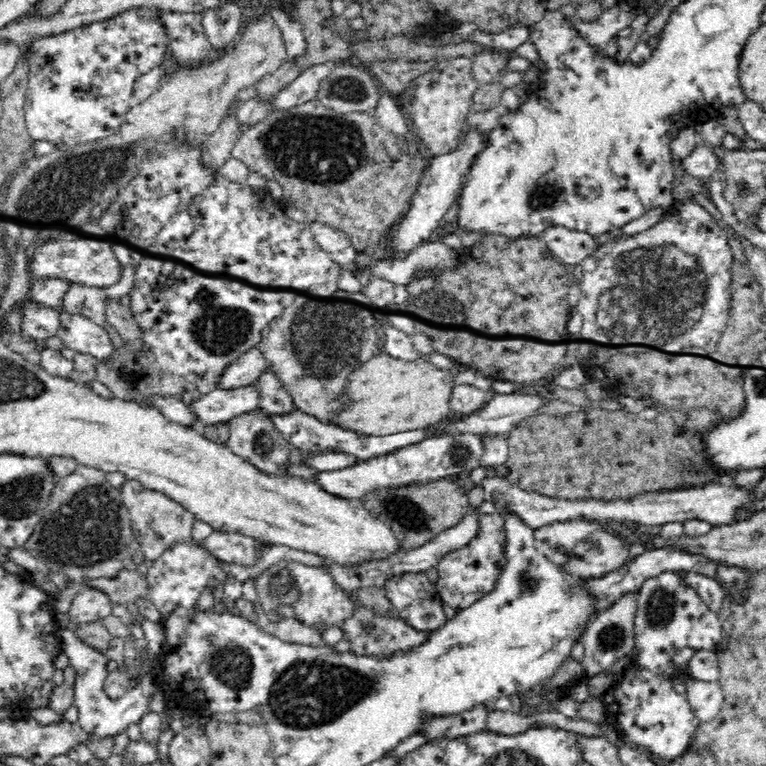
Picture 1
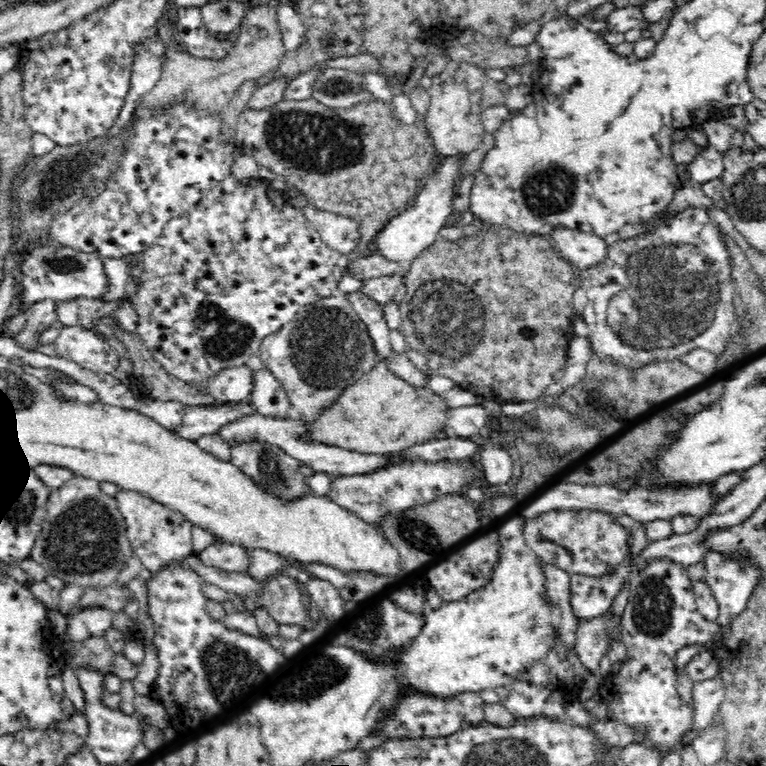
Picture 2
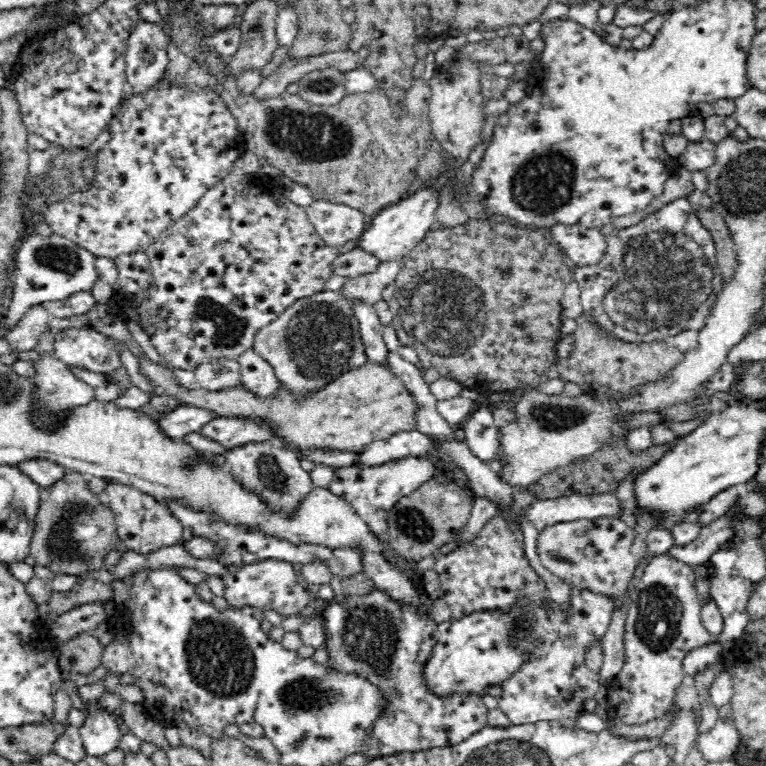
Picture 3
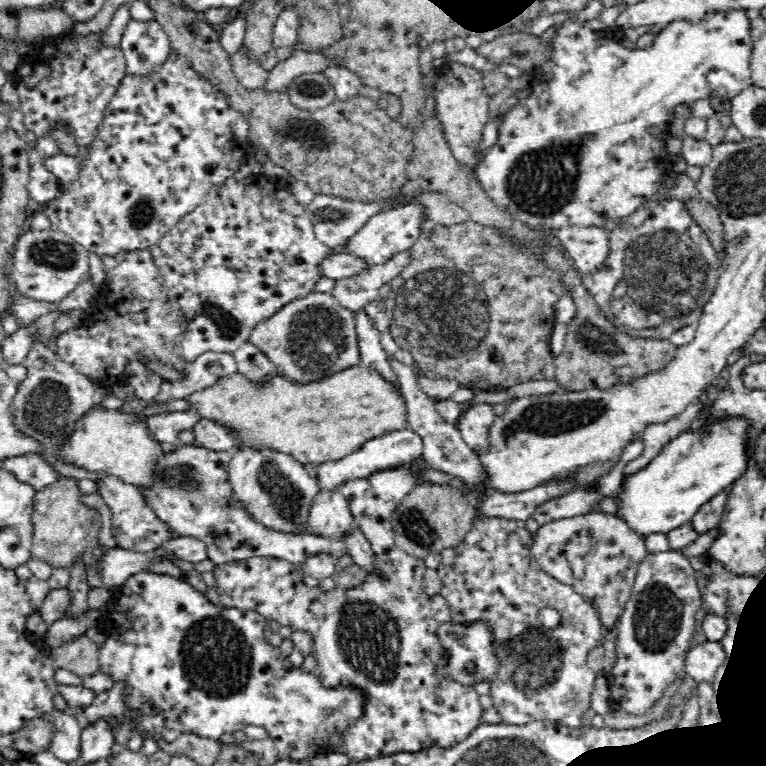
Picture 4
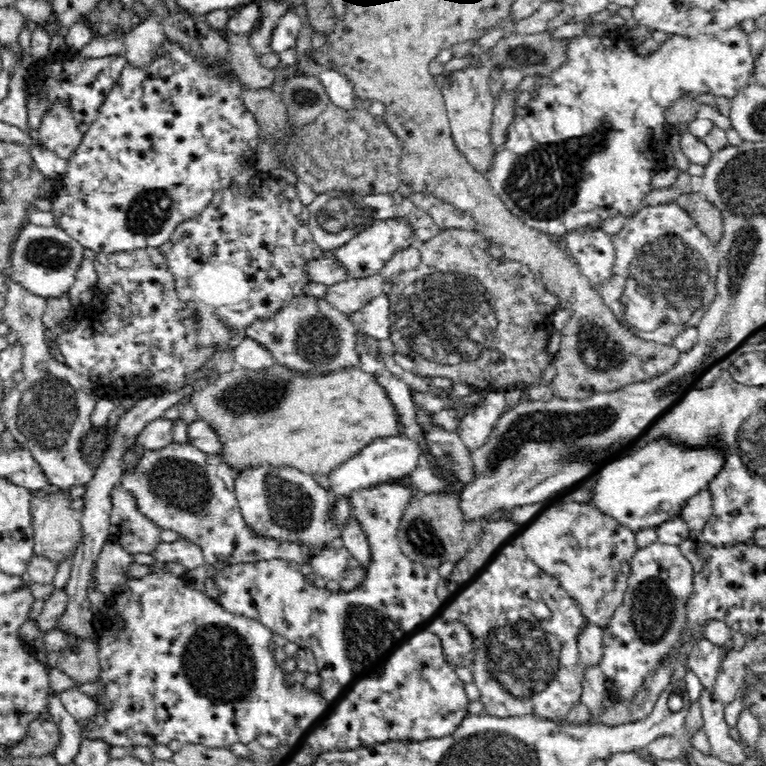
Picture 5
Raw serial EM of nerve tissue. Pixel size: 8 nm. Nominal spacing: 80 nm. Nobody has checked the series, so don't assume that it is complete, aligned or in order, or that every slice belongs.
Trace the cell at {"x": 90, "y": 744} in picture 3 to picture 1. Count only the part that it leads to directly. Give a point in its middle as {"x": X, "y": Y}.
{"x": 99, "y": 715}

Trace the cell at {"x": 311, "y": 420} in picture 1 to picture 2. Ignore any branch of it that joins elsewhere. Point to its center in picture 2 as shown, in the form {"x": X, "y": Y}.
{"x": 293, "y": 435}

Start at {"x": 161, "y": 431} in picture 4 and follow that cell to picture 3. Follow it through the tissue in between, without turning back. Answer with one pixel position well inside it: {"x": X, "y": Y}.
{"x": 188, "y": 419}

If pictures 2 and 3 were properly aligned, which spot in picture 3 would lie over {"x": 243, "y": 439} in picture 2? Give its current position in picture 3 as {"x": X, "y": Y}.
{"x": 240, "y": 434}

